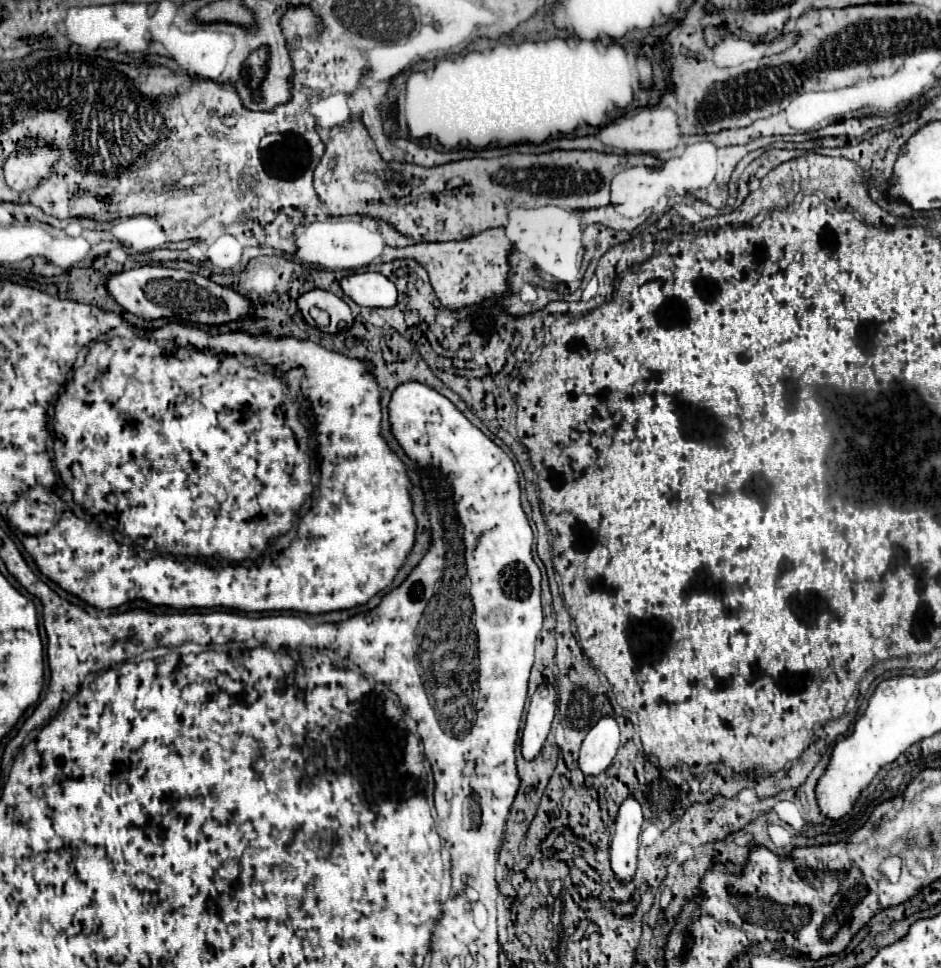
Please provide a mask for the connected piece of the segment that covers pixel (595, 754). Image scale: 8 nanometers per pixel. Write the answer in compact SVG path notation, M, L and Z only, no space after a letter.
M601 718L585 736L579 752L579 768L585 776L601 774L609 768L619 748L619 726L615 718Z

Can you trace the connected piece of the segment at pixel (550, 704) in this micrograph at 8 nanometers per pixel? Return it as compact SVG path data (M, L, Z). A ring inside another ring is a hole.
M543 684L535 690L531 698L531 706L521 736L521 750L525 760L533 760L543 748L553 716L555 716L555 690L551 684Z

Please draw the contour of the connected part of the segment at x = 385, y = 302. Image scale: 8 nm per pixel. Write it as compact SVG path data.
M377 272L353 274L341 280L343 292L365 308L391 308L397 304L395 284Z

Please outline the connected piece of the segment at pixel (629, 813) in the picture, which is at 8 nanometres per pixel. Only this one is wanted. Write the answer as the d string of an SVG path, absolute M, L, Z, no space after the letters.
M627 798L615 818L615 836L611 840L611 870L617 882L631 882L637 868L637 838L643 814L635 798Z

